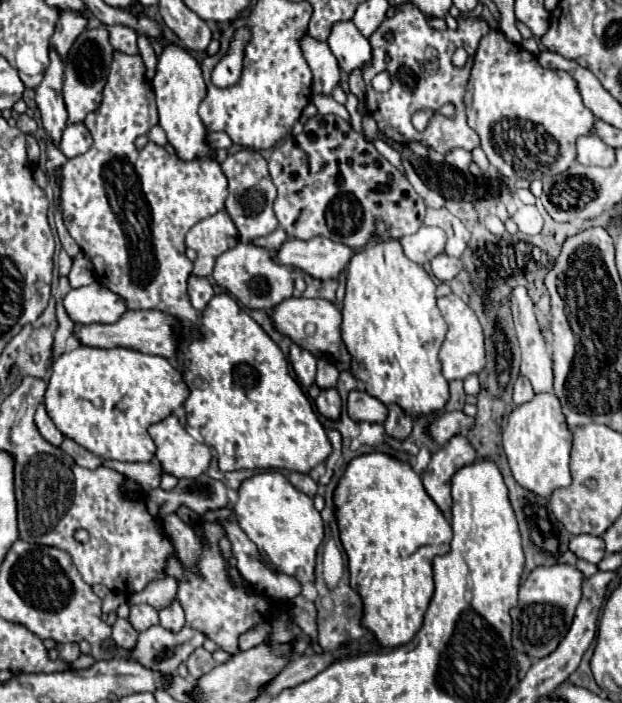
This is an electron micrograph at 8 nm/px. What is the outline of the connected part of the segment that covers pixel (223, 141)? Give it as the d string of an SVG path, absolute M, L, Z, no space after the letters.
M219 131L219 133L207 133L207 143L211 145L211 149L229 149L233 145L229 135L223 133L223 131Z

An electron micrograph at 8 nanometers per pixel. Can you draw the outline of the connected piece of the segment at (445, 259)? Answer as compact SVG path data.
M441 253L431 261L431 269L439 281L451 281L463 269L463 263L457 257Z

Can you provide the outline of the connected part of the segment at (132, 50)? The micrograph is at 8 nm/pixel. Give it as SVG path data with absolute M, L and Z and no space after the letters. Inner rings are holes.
M105 25L105 29L109 31L109 41L117 51L123 51L127 55L135 55L137 51L137 37L139 33L133 31L133 27L121 27L121 25Z

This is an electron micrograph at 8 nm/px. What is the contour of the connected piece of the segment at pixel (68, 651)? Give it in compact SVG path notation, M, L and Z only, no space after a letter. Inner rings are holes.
M59 643L59 645L55 645L55 649L59 651L59 657L63 659L63 661L75 661L81 653L79 653L79 645L77 643Z

